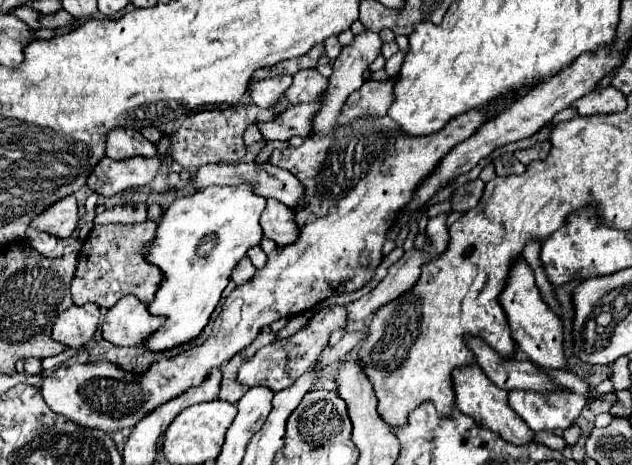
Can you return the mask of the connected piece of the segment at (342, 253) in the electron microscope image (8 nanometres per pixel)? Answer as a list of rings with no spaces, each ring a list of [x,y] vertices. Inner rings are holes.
[[[397,76],[385,80],[385,82],[365,82],[361,90],[353,92],[345,104],[341,116],[337,116],[337,124],[333,126],[333,132],[329,136],[307,136],[307,140],[297,148],[275,148],[273,156],[269,156],[269,164],[277,168],[289,170],[305,188],[305,200],[295,208],[295,220],[299,228],[299,236],[289,246],[277,246],[269,256],[265,268],[257,270],[253,278],[241,286],[237,286],[223,302],[221,314],[215,320],[213,332],[207,338],[203,346],[191,348],[179,356],[163,358],[155,362],[145,374],[137,376],[131,372],[125,372],[117,368],[115,364],[101,362],[101,364],[79,364],[69,362],[53,372],[49,372],[43,378],[41,396],[47,402],[47,406],[55,412],[65,416],[67,420],[85,426],[85,428],[97,428],[103,432],[113,434],[115,430],[129,432],[145,414],[155,410],[157,406],[165,404],[173,396],[183,394],[191,386],[199,386],[211,368],[223,366],[229,362],[239,350],[249,346],[255,336],[261,332],[263,326],[269,326],[271,322],[279,318],[291,318],[295,314],[307,312],[325,298],[341,292],[355,292],[363,288],[367,282],[373,280],[377,266],[383,260],[383,242],[387,238],[387,230],[395,224],[399,212],[409,204],[413,198],[413,192],[417,190],[417,184],[425,180],[433,168],[437,168],[441,156],[445,152],[451,152],[453,146],[467,140],[485,120],[499,114],[503,108],[489,108],[489,112],[467,112],[465,116],[457,116],[451,120],[451,124],[445,124],[441,132],[429,134],[429,136],[401,136],[397,132],[397,124],[389,118],[387,110],[389,104],[393,104],[393,80]]]

